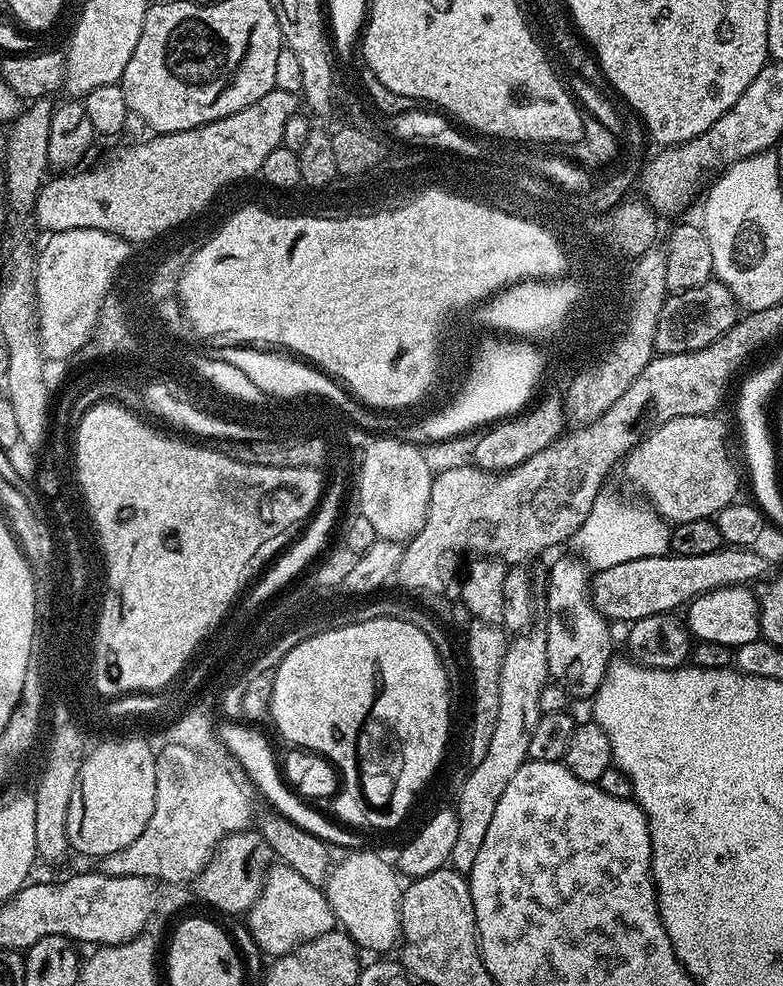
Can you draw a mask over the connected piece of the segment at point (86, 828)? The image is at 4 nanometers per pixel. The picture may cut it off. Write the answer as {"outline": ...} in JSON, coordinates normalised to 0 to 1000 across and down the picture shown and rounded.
{"outline":[[[163,746],[160,751],[138,751],[115,762],[102,772],[102,783],[97,786],[97,800],[89,809],[89,822],[84,826],[84,846],[87,858],[93,865],[126,870],[156,862],[186,842],[192,826],[197,826],[197,805],[199,804],[199,763],[184,751]]]}

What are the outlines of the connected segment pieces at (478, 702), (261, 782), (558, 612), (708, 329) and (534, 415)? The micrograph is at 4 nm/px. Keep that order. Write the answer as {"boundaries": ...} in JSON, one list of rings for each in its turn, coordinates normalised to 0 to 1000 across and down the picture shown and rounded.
{"boundaries":[[[[603,629],[595,647],[595,661],[603,680],[603,726],[600,728],[600,748],[598,751],[598,772],[600,777],[610,776],[621,769],[627,745],[635,736],[637,719],[637,693],[641,670],[651,652],[648,642],[635,634]]],[[[286,733],[275,740],[277,754],[307,775],[315,789],[324,795],[331,805],[344,814],[342,817],[358,828],[368,833],[375,834],[378,838],[391,842],[392,845],[407,850],[414,855],[428,859],[442,858],[441,861],[458,861],[461,850],[452,844],[432,838],[411,825],[406,824],[402,816],[395,815],[390,810],[381,806],[361,787],[361,782],[355,770],[352,769],[347,757],[341,746],[331,741],[332,738],[318,733]]],[[[727,564],[708,569],[700,580],[700,633],[693,634],[697,667],[704,693],[711,694],[727,708],[737,706],[750,711],[760,707],[783,668],[782,641],[777,638],[778,630],[756,613],[752,577]]],[[[908,282],[874,296],[860,296],[849,304],[845,318],[840,318],[840,331],[835,339],[838,357],[854,361],[897,355],[927,339],[927,335],[936,333],[941,324],[943,309],[937,298],[932,298],[932,294],[927,294],[927,290],[917,283]]],[[[693,402],[663,421],[628,430],[621,440],[612,443],[602,470],[619,479],[648,479],[715,445],[722,437],[720,426],[723,430],[722,407],[716,403],[714,406],[710,402]]]]}

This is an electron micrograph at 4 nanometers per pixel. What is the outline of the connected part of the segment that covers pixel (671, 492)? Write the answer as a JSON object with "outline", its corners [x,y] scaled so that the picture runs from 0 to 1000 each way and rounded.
{"outline":[[[920,420],[856,424],[856,428],[840,432],[807,453],[794,468],[794,476],[797,475],[798,485],[829,507],[824,508],[833,518],[840,520],[844,527],[852,527],[854,532],[907,527],[946,502],[948,479],[941,463],[940,467],[935,463],[935,454],[937,458],[936,447],[935,450],[930,447],[930,430]]]}

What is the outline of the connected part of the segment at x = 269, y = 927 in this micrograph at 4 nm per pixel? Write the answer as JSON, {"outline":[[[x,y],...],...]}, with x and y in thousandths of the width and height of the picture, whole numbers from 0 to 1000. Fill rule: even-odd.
{"outline":[[[352,874],[342,881],[337,902],[314,926],[317,945],[342,972],[363,970],[381,958],[406,951],[430,940],[429,928],[418,909],[405,898],[391,895],[370,878]]]}

